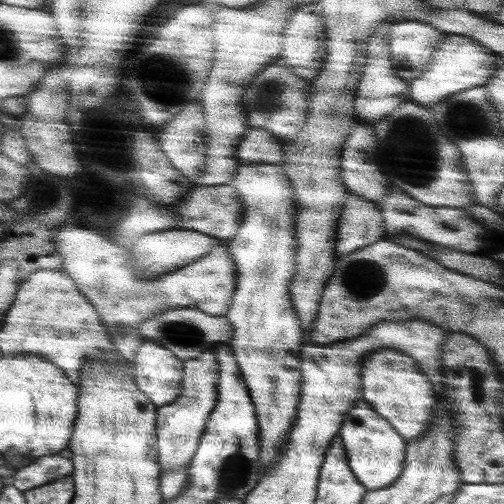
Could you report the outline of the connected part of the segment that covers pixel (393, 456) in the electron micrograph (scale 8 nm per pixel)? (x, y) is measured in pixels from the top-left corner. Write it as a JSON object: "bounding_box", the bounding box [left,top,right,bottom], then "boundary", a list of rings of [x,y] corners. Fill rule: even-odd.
{"bounding_box":[339,400,407,490],"boundary":[[[364,400],[356,403],[347,413],[339,435],[346,448],[352,472],[367,490],[390,487],[403,474],[407,441],[386,417],[379,416]]]}

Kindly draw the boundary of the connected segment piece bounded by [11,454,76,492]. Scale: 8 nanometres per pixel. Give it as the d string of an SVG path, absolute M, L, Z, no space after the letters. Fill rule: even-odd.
M58 454L48 455L17 470L11 483L27 492L75 475L75 472L76 464L73 459Z

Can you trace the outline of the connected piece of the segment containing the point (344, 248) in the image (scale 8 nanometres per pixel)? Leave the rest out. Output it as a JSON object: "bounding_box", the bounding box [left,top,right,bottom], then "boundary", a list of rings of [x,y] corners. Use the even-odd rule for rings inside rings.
{"bounding_box":[337,194,384,261],"boundary":[[[350,194],[338,221],[337,261],[378,242],[382,234],[384,222],[378,207]]]}

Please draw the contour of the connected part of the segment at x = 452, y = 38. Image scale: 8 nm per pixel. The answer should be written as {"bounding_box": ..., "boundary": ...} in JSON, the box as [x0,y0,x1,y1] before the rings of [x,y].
{"bounding_box":[410,34,498,108],"boundary":[[[449,34],[436,51],[436,60],[418,78],[410,81],[410,99],[424,108],[440,102],[444,96],[479,87],[492,78],[498,55],[478,41],[462,35]]]}

